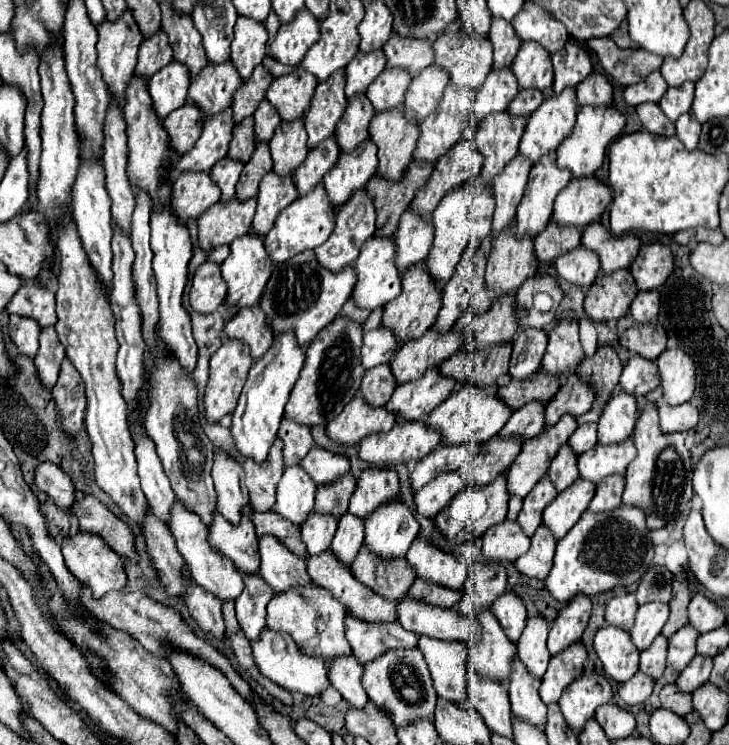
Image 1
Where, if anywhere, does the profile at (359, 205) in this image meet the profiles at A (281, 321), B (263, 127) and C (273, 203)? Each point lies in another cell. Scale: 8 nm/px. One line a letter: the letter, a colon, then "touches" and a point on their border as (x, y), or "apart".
A: touches (325, 266)
B: apart
C: apart

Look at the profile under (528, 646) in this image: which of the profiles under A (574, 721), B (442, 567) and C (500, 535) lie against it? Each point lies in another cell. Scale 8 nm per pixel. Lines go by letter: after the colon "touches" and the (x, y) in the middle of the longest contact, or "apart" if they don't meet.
A: apart
B: apart
C: apart

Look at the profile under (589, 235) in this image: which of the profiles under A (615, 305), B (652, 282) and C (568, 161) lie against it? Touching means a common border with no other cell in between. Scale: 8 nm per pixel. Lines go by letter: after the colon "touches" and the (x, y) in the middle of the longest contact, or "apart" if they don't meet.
A: touches (615, 270)
B: touches (636, 256)
C: apart

